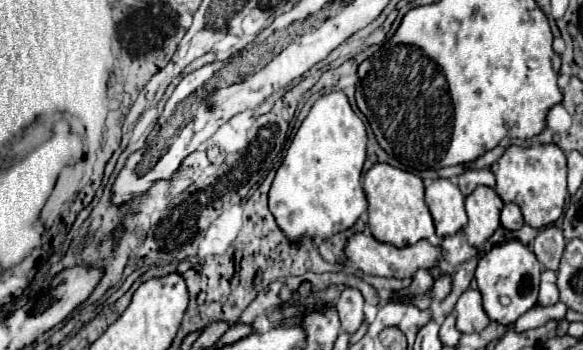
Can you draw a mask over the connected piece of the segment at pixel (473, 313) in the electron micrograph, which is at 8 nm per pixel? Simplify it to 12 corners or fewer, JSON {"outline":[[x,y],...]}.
{"outline":[[465,291],[457,305],[457,329],[479,333],[489,325],[479,291]]}

